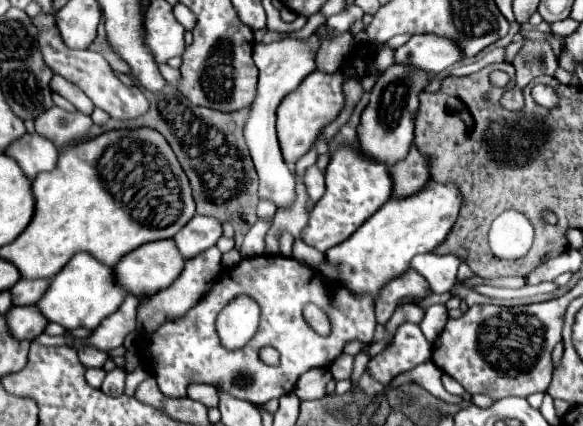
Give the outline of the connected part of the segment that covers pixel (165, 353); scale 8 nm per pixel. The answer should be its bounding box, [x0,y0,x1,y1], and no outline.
[140,254,376,404]

